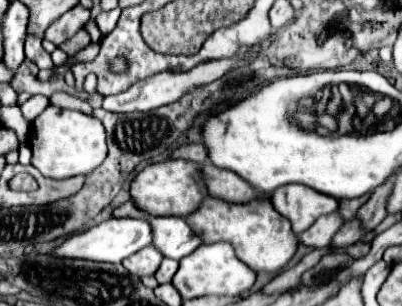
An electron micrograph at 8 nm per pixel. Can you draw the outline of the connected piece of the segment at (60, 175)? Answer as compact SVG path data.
M49 105L33 121L29 145L33 151L31 165L35 169L39 169L39 173L43 177L49 177L49 179L67 179L67 177L75 177L75 175L87 175L107 155L105 129L97 117L85 115L81 111L61 109L55 105Z

